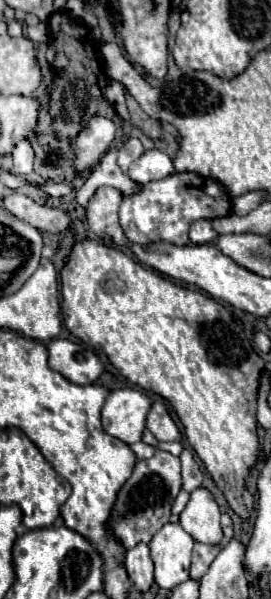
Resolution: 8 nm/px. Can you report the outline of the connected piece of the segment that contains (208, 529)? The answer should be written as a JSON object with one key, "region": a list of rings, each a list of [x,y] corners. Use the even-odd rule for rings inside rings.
{"region":[[[197,489],[181,513],[181,527],[199,543],[219,545],[223,531],[219,525],[219,507],[207,489]]]}

